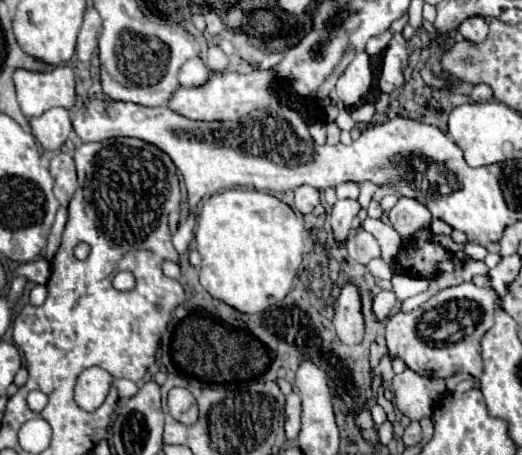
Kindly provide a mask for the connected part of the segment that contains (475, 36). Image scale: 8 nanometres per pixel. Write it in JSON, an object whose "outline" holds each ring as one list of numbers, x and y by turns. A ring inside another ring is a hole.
{"outline":[[468,17,468,19,464,19,464,21,460,23,458,33,460,33,464,39,468,39,468,41,480,43,480,41,484,41,486,35,488,35,488,23,486,23,484,17]]}

